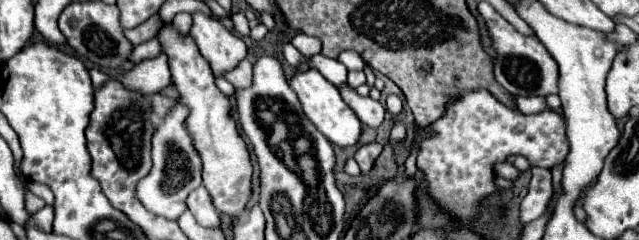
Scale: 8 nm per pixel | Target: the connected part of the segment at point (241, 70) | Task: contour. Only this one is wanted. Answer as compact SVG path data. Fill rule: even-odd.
M242 60L238 68L232 72L226 72L224 78L232 82L234 88L250 88L252 86L252 64L248 60Z

